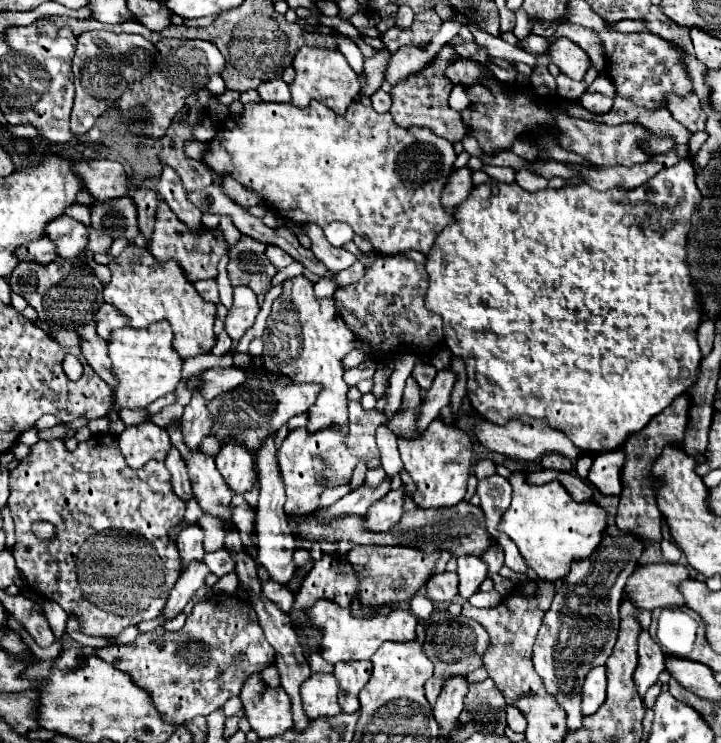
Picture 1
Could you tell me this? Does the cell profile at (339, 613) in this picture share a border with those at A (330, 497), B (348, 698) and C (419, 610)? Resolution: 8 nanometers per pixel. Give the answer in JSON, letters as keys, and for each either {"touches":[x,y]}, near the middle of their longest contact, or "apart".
{"A":"apart","B":{"touches":[352,660]},"C":{"touches":[413,614]}}

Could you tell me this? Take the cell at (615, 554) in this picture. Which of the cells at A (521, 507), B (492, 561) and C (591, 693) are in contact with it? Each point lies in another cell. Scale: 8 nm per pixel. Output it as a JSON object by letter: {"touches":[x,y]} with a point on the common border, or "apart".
{"A":{"touches":[583,558]},"B":"apart","C":{"touches":[584,680]}}

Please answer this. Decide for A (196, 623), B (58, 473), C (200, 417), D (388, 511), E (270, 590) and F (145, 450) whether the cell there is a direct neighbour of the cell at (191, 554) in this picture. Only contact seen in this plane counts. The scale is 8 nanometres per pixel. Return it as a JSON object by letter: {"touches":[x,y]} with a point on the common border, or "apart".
{"A":"apart","B":{"touches":[179,554]},"C":"apart","D":"apart","E":"apart","F":"apart"}

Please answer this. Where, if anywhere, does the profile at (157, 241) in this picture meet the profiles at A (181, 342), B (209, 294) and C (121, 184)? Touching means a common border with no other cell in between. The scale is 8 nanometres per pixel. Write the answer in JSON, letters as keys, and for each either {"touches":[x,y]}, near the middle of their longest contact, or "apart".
{"A":{"touches":[168,260]},"B":{"touches":[203,279]},"C":"apart"}

